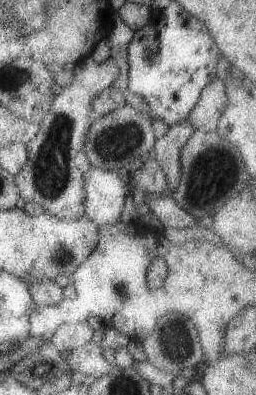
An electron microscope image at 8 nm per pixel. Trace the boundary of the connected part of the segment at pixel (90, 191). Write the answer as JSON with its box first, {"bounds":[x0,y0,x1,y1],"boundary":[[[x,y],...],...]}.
{"bounds":[83,166,129,227],"boundary":[[[90,166],[83,178],[83,215],[98,227],[115,224],[121,219],[129,186],[116,171]]]}

